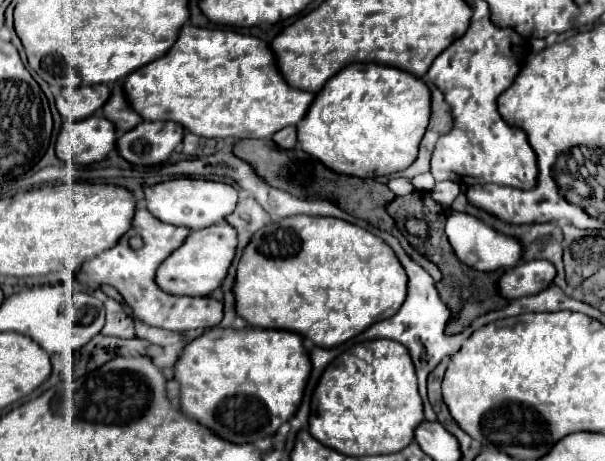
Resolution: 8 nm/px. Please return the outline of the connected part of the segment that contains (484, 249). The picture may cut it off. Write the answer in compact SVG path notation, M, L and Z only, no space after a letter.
M463 212L449 214L445 232L449 236L449 242L451 242L457 258L475 270L483 270L483 272L493 272L497 268L505 270L505 268L517 266L521 260L521 254L523 254L523 246L515 238L505 236L505 234L493 230L491 226L487 226L485 222L481 222L479 218L463 214Z

